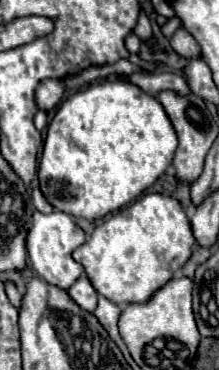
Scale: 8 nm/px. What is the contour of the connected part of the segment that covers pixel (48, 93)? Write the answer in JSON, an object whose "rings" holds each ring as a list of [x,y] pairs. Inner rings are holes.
{"rings":[[[46,78],[40,82],[38,90],[36,90],[36,102],[38,108],[44,108],[46,112],[50,112],[52,108],[56,108],[56,104],[62,100],[64,96],[64,80],[54,80],[54,78]]]}

